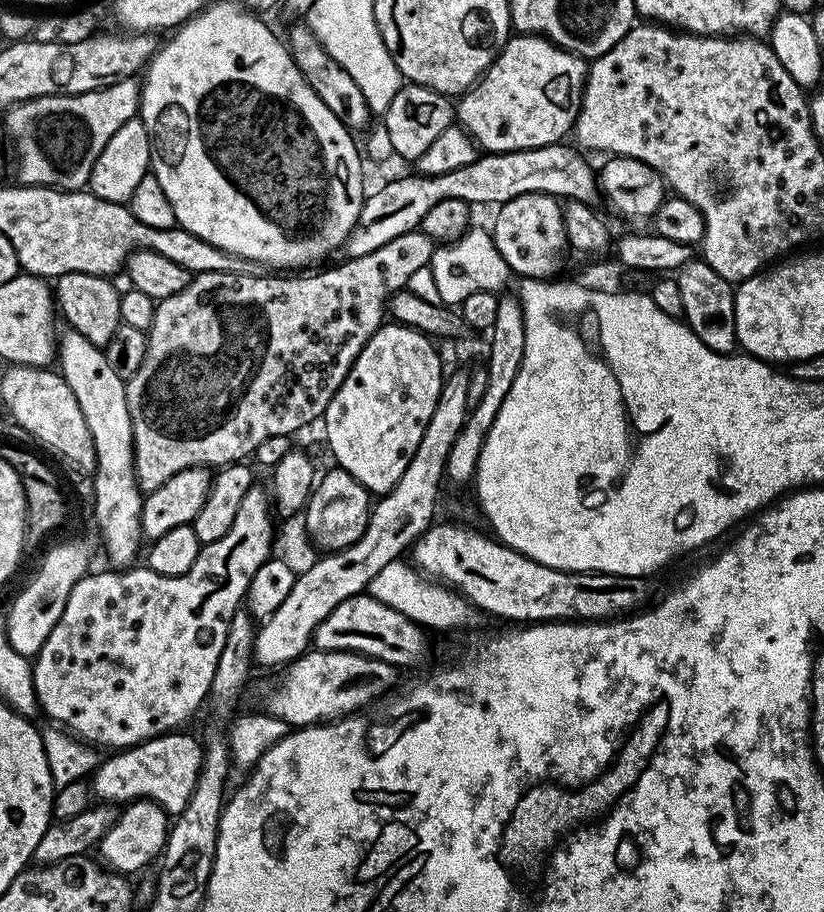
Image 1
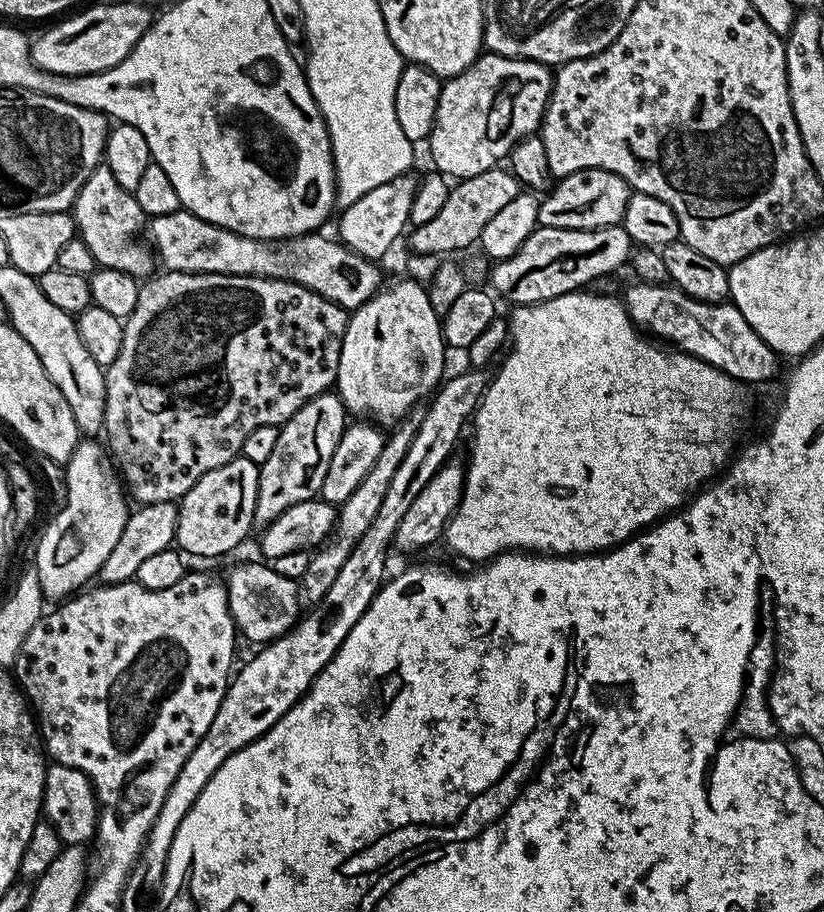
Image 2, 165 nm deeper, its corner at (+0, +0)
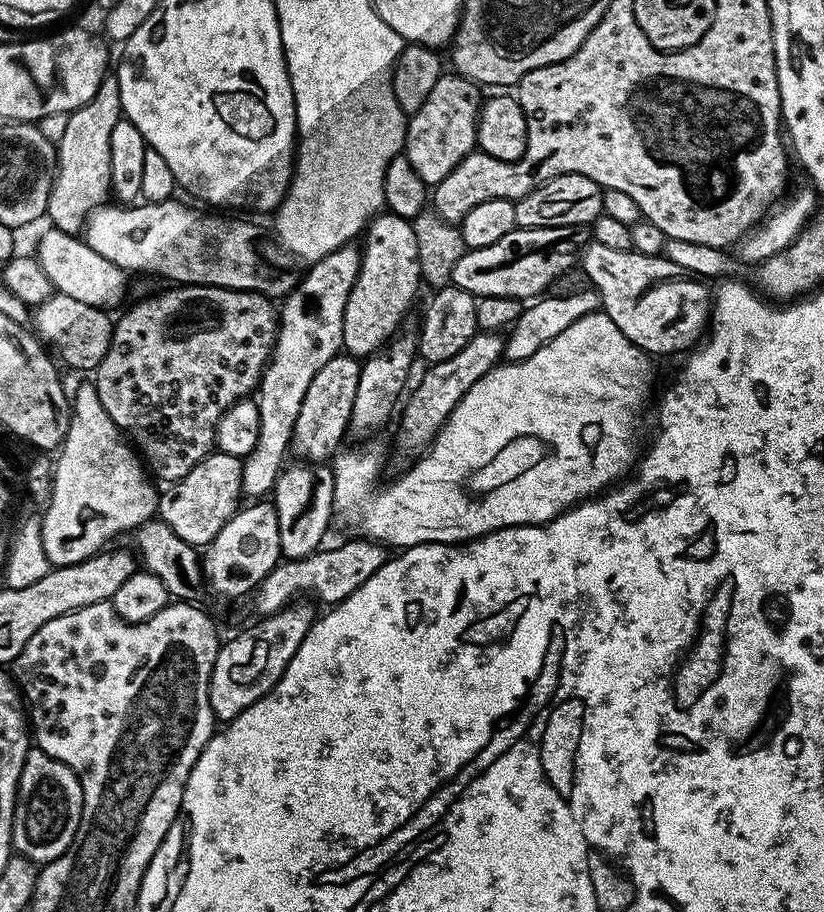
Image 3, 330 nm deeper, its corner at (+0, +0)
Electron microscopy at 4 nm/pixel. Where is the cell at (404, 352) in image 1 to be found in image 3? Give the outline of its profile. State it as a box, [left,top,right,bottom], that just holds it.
[342,211,422,358]

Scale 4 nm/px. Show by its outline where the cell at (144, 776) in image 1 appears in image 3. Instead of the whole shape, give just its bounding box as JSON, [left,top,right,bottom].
[12,747,82,866]

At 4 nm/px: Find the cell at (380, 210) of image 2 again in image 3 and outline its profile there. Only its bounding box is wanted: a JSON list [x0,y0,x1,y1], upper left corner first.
[242,242,361,498]

